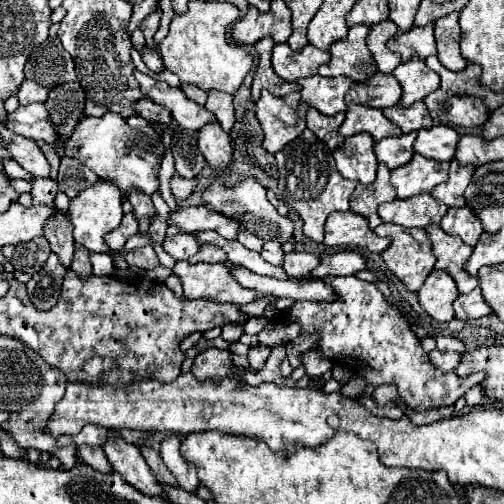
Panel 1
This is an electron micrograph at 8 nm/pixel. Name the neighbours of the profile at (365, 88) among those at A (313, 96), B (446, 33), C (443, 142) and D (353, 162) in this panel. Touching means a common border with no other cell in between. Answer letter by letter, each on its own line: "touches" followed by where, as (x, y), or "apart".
A: touches (346, 93)
B: apart
C: apart
D: apart

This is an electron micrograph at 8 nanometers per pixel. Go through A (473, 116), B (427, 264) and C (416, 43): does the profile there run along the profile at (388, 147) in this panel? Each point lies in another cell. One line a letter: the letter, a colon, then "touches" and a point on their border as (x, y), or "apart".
A: apart
B: apart
C: apart

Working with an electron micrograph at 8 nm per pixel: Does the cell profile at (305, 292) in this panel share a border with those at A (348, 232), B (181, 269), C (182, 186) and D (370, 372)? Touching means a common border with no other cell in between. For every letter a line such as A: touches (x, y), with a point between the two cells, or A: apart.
A: apart
B: touches (246, 287)
C: apart
D: touches (323, 301)

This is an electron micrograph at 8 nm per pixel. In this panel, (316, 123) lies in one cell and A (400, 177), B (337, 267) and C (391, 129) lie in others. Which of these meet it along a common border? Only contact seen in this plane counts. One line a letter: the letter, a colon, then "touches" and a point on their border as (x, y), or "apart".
A: apart
B: apart
C: touches (340, 125)

